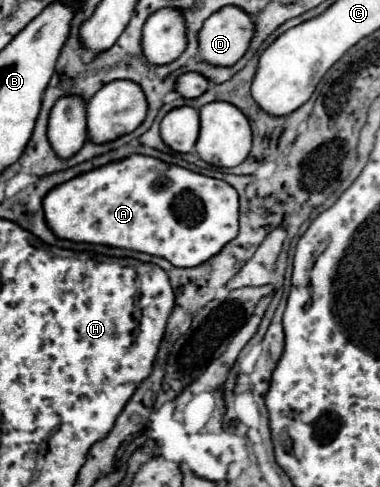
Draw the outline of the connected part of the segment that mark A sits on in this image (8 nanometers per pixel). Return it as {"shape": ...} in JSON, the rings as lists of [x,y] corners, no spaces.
{"shape":[[[131,155],[123,161],[115,161],[115,163],[109,163],[105,167],[99,167],[99,169],[93,169],[89,173],[83,173],[75,179],[71,179],[69,183],[63,183],[53,188],[43,199],[43,210],[45,212],[45,219],[48,227],[53,227],[55,235],[59,239],[71,239],[71,241],[87,241],[87,243],[101,243],[101,245],[109,245],[109,247],[121,247],[121,249],[133,249],[133,251],[143,251],[143,253],[149,253],[149,255],[157,255],[157,257],[163,257],[167,259],[171,265],[175,267],[197,267],[205,261],[209,261],[213,255],[217,255],[229,241],[233,241],[239,233],[239,195],[237,191],[221,181],[221,179],[213,179],[213,177],[205,177],[205,175],[199,175],[199,173],[193,173],[193,171],[187,171],[183,167],[177,167],[177,165],[169,165],[161,159],[155,159],[155,157],[145,157],[145,155]]]}

